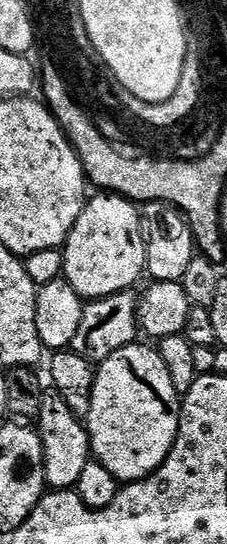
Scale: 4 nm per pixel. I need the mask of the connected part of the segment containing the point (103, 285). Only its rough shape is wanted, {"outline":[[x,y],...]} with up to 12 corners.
{"outline":[[90,196],[63,246],[82,299],[146,272],[147,237],[128,197]]}

